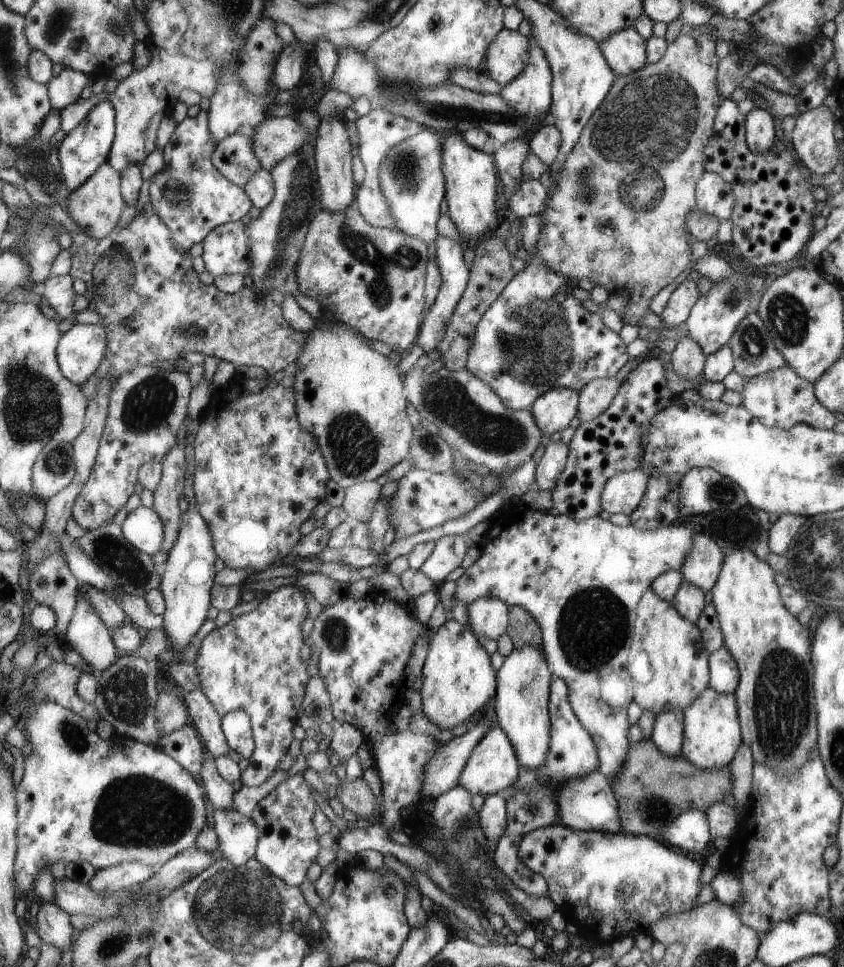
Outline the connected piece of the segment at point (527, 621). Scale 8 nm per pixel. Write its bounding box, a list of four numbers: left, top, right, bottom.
[505,606,544,649]

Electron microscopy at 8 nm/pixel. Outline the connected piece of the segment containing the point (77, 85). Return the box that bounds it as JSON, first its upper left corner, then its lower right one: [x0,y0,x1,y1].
[49,69,93,111]

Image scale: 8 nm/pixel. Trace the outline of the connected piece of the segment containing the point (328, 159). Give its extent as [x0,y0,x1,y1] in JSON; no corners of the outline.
[316,115,356,214]

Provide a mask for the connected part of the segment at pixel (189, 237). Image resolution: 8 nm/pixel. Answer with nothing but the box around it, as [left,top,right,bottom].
[150,110,255,251]

